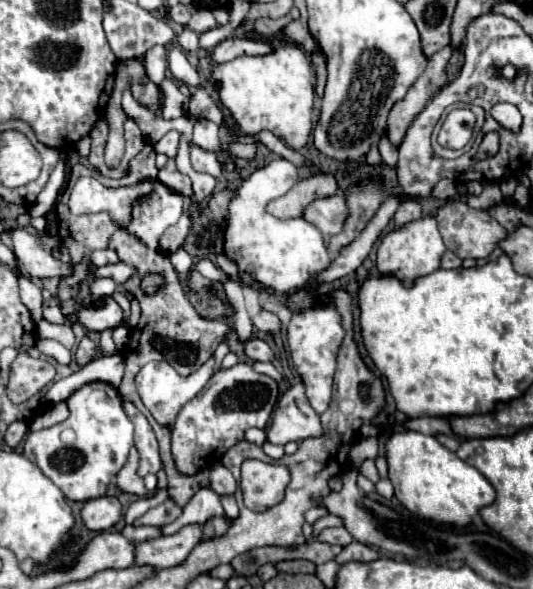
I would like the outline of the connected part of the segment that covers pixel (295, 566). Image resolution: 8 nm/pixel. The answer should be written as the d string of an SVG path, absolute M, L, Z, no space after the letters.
M295 559L295 561L279 561L277 571L283 573L315 573L315 563L305 561L305 559Z

